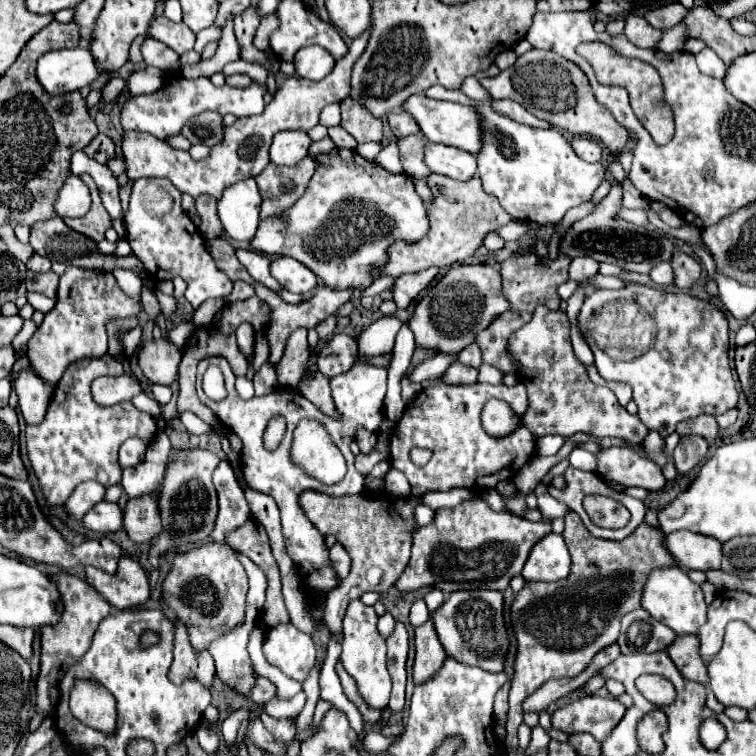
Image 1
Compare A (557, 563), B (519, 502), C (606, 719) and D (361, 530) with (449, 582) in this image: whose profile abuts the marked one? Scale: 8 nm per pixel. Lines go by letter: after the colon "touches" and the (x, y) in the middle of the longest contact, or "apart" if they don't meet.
A: touches (531, 549)
B: touches (514, 513)
C: apart
D: touches (409, 557)

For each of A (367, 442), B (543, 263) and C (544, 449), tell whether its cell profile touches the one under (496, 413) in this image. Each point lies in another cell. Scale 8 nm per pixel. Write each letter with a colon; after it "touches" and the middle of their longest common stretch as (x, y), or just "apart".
A: apart
B: touches (520, 327)
C: touches (553, 434)

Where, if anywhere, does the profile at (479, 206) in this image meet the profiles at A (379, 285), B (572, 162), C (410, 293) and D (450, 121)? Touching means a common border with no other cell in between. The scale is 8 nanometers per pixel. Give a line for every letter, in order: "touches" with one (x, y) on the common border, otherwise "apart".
A: touches (385, 274)
B: touches (485, 191)
C: touches (419, 271)
D: apart

